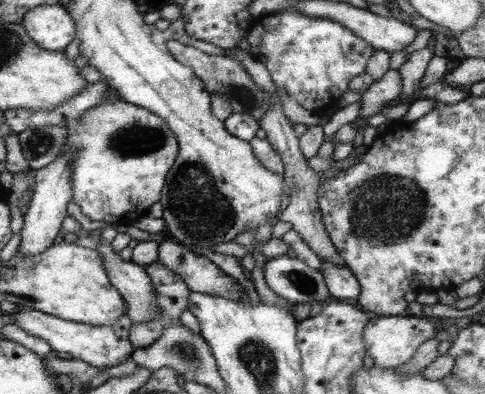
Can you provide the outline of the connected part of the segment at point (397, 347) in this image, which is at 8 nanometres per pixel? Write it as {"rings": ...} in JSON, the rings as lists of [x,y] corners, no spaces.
{"rings":[[[414,315],[376,316],[375,319],[366,323],[362,331],[362,342],[376,366],[394,369],[401,364],[406,364],[416,354],[418,347],[426,343],[428,339],[436,337],[436,329],[442,330],[433,319],[429,318],[418,318]]]}

